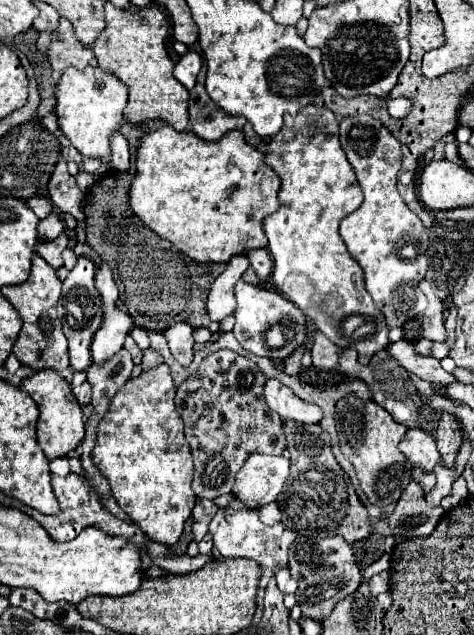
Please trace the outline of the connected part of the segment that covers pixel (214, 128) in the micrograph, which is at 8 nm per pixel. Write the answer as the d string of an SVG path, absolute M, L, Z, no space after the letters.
M195 85L189 97L189 129L205 141L215 141L231 129L243 129L243 115L227 115L217 107L205 91L205 85Z

